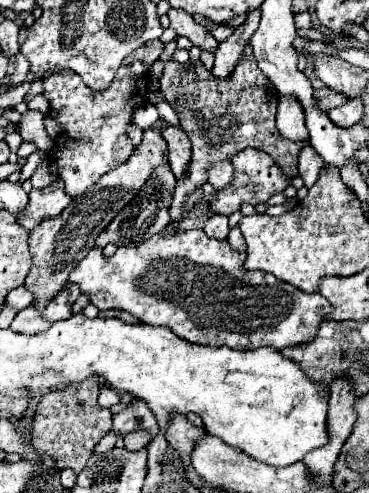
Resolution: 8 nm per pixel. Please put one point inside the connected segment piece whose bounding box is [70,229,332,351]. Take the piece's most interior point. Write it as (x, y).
(197, 286)

